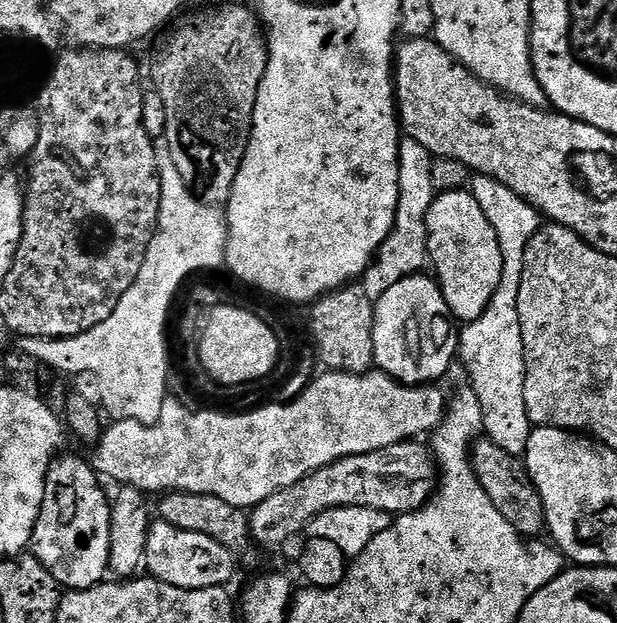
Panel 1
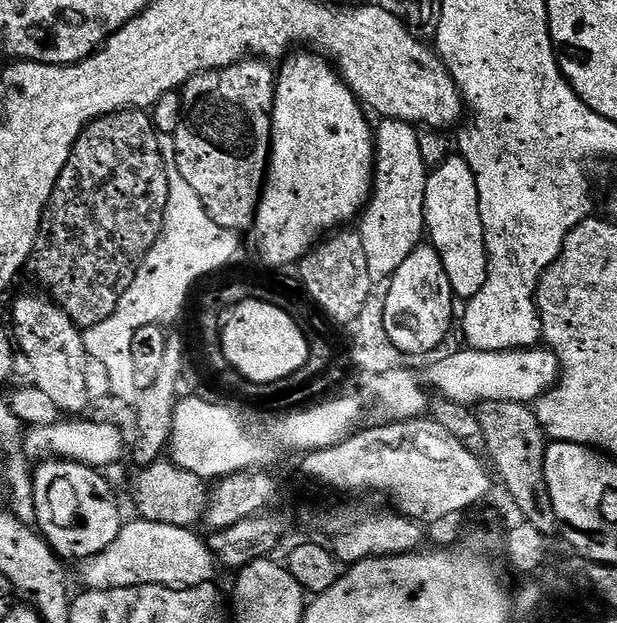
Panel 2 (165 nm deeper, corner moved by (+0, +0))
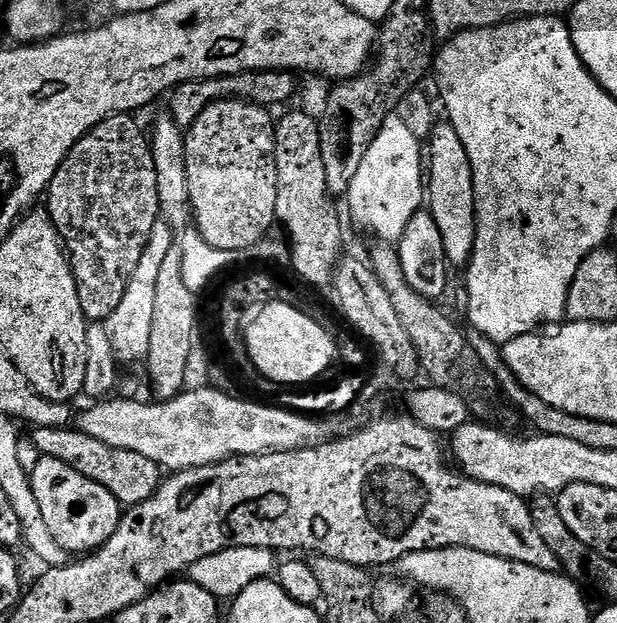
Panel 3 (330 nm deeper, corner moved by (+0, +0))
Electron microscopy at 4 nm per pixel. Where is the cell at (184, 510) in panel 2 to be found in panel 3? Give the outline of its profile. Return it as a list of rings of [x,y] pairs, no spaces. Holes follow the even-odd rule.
[[[33,427],[32,444],[40,451],[41,457],[49,456],[58,462],[66,462],[70,470],[78,470],[82,478],[90,478],[90,482],[98,482],[121,506],[131,506],[146,502],[159,490],[162,483],[162,470],[150,458],[142,454],[134,454],[134,450],[118,450],[114,446],[106,446],[106,442],[98,442],[98,438],[90,438],[90,434],[67,428]]]

